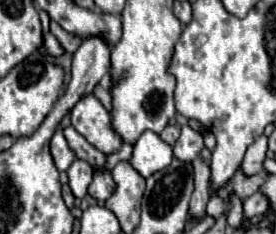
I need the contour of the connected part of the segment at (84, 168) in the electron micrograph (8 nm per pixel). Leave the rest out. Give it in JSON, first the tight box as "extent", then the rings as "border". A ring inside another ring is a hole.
{"extent":[67,159,93,199],"border":[[[75,159],[73,165],[67,169],[67,175],[69,175],[69,187],[71,187],[71,193],[77,197],[77,199],[83,199],[87,195],[87,187],[91,185],[91,179],[93,179],[93,169],[87,161],[81,161],[81,159]]]}

